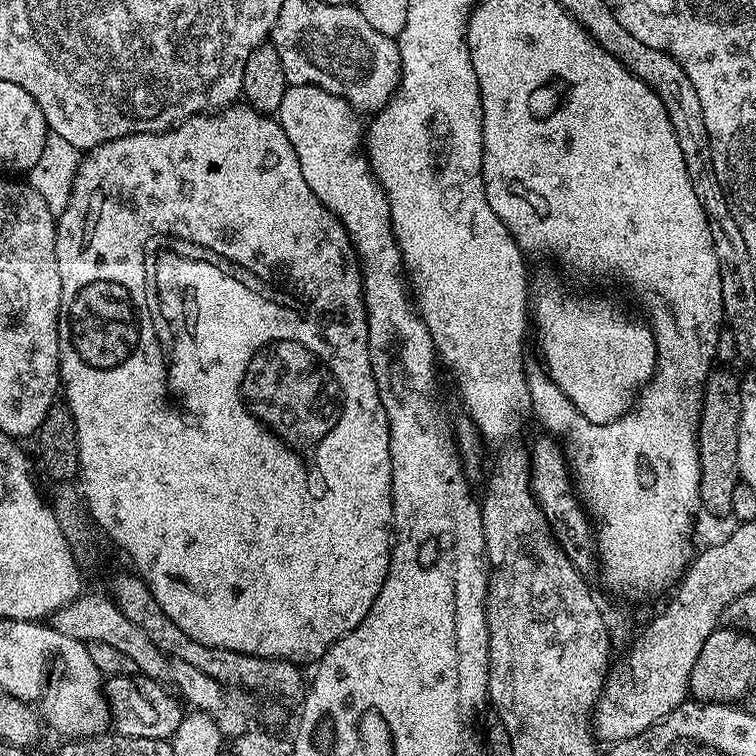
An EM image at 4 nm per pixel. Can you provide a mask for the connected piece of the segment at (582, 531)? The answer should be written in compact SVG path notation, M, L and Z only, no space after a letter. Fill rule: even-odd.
M540 434L530 447L530 463L532 466L532 494L536 503L544 511L552 530L552 537L556 539L560 549L570 558L570 562L582 574L595 569L598 564L596 555L596 534L594 525L584 505L581 504L576 489L572 483L572 474L568 471L568 457L559 439L548 434Z

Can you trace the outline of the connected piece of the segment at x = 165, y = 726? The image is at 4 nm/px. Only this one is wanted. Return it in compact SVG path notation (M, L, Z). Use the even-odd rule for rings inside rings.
M109 676L103 685L110 713L110 724L121 736L134 738L154 738L171 741L186 712L175 695L168 696L165 685L149 676Z

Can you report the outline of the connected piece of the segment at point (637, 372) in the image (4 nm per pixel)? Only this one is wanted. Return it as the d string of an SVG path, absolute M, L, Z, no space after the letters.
M548 284L545 286L545 288L538 289L537 292L535 289L534 299L531 301L531 304L530 304L530 320L531 320L531 323L534 325L534 332L536 328L536 340L538 343L540 343L541 357L539 356L539 359L542 361L544 365L548 373L548 377L551 378L558 387L560 387L560 389L562 390L562 394L566 394L566 398L571 404L575 406L577 411L579 411L581 415L583 415L586 419L588 419L589 422L591 422L592 424L610 424L612 423L613 420L617 420L619 416L623 416L624 413L627 412L628 409L632 407L640 389L643 388L644 385L647 384L648 381L652 379L652 374L656 370L656 340L654 337L652 337L651 328L648 327L647 323L645 323L643 319L635 320L634 317L627 316L627 314L624 313L623 310L620 309L619 306L616 305L614 301L607 300L607 298L604 296L579 296L579 294L576 292L567 292L567 290L564 289L563 286L560 284Z

